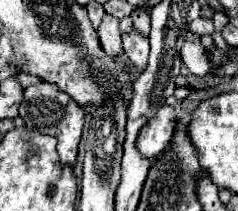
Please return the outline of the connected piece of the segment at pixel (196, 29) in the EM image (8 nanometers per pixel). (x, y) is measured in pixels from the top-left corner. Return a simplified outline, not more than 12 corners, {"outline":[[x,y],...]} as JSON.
{"outline":[[201,17],[189,24],[189,31],[202,35],[213,32],[212,19]]}

